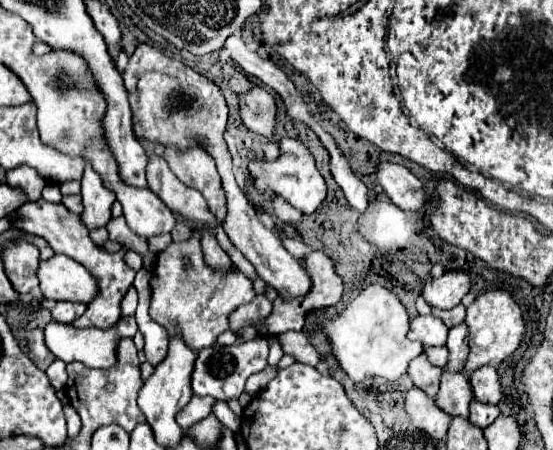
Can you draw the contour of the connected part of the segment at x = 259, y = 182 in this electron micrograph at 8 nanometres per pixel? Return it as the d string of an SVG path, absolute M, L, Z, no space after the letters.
M290 137L282 139L280 141L280 157L274 163L268 163L264 157L262 159L256 157L250 161L248 169L256 177L256 187L260 191L270 191L270 193L282 195L292 207L300 209L304 215L314 213L326 197L324 177L320 175L312 153L300 139L290 139Z

